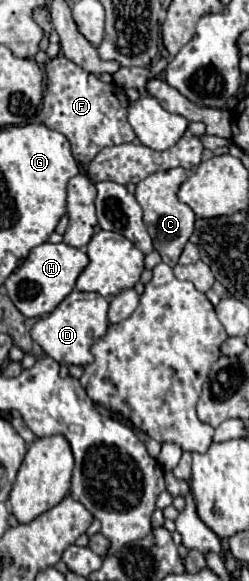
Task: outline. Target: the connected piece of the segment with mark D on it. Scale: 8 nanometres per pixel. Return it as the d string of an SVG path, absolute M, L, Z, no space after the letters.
M73 289L55 307L53 313L41 317L33 325L31 337L33 337L33 341L37 341L43 347L45 355L55 359L57 363L85 367L85 365L89 365L93 361L91 345L107 333L107 327L109 327L107 309L109 309L109 301L105 297L101 297L99 293L83 293L83 291Z

